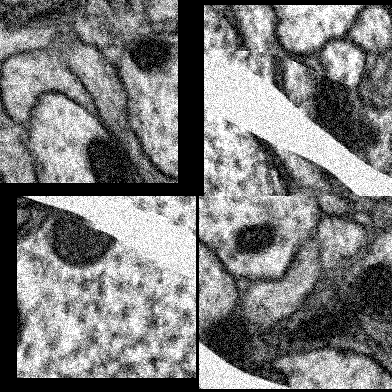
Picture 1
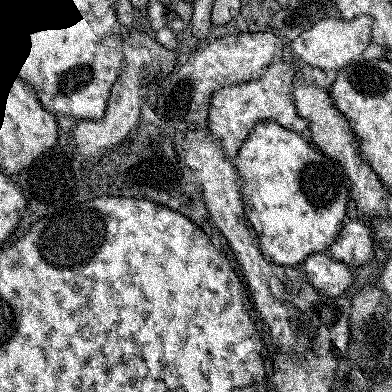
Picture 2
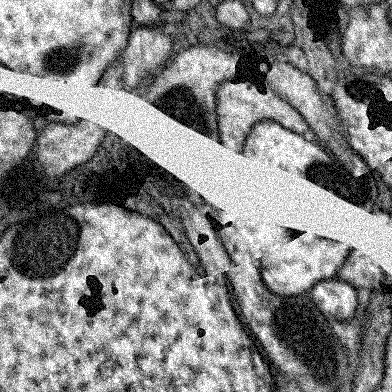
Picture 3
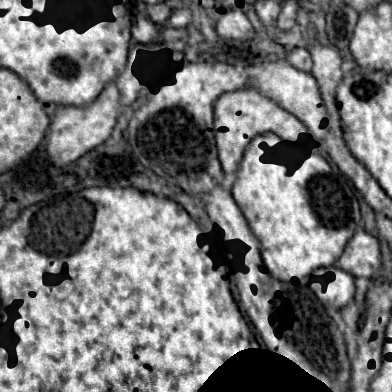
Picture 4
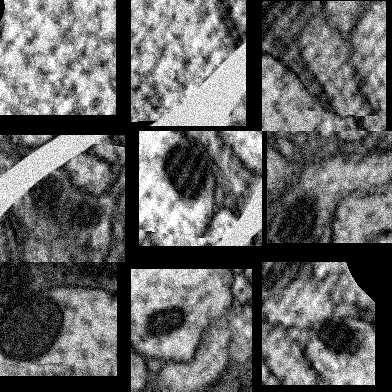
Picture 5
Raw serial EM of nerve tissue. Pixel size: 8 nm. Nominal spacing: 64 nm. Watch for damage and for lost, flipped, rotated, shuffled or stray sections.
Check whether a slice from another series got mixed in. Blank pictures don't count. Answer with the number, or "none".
none

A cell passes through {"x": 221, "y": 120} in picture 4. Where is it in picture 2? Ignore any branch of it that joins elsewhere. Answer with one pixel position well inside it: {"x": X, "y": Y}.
{"x": 235, "y": 111}

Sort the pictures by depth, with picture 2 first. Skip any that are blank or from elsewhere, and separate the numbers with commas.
2, 5, 1, 3, 4

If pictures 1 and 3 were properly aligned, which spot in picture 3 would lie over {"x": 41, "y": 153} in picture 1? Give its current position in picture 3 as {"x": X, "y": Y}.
{"x": 232, "y": 236}

